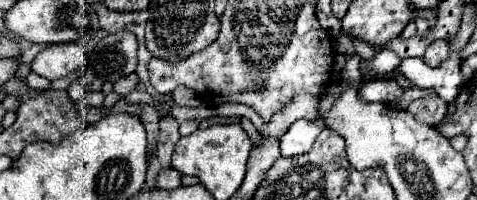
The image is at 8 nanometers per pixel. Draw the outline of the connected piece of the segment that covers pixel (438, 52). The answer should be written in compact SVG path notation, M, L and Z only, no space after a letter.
M436 40L436 42L432 42L432 44L426 48L422 60L424 60L428 66L438 66L442 60L446 60L448 54L450 54L450 50L448 50L448 40Z

